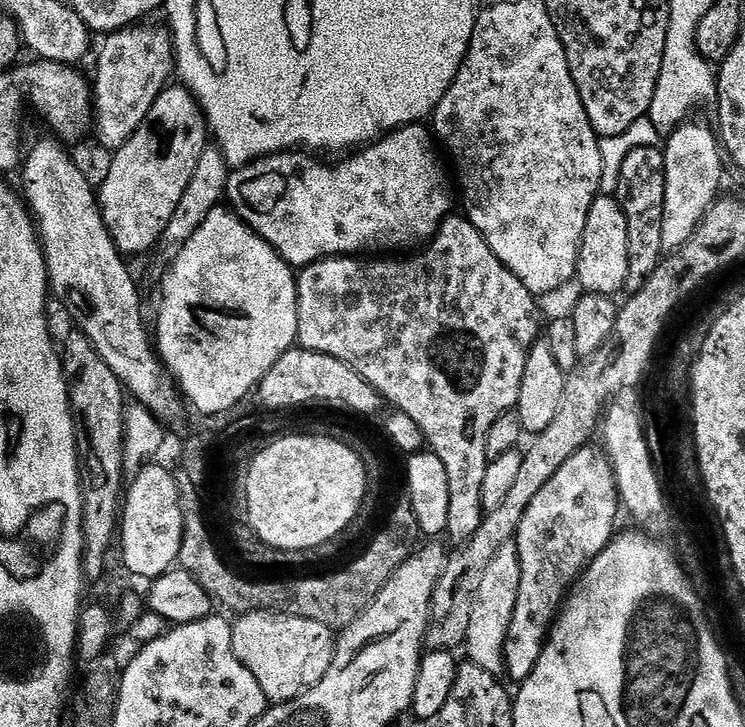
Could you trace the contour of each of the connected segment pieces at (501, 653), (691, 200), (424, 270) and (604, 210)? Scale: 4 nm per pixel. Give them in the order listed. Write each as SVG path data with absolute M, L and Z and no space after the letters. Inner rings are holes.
M515 543L504 544L494 556L482 586L478 586L476 601L470 614L470 630L466 641L467 659L482 666L482 670L497 674L505 671L505 648L511 618L515 612L516 595L520 582L520 556Z
M685 122L667 137L662 151L666 162L666 202L662 222L661 246L677 250L694 234L696 228L721 195L720 179L724 176L725 157L717 133L704 124Z
M449 214L448 217L444 219L443 224L440 225L439 232L436 233L434 239L427 245L428 248L425 250L421 256L412 256L409 260L368 260L372 258L357 258L356 256L330 256L322 260L315 260L312 264L305 264L299 269L298 275L296 277L296 297L298 298L298 344L301 349L306 351L314 351L318 354L332 355L336 359L340 359L342 362L349 364L354 371L360 375L366 382L370 384L380 396L383 396L385 401L389 405L393 404L398 411L401 412L404 416L409 416L411 423L418 427L424 435L427 447L431 451L435 452L438 458L442 458L442 462L447 465L455 465L458 467L464 468L474 468L474 471L471 472L470 476L472 478L472 484L467 484L467 472L462 470L453 469L450 474L452 484L450 486L450 516L447 518L448 522L448 531L447 535L452 536L453 540L456 541L456 544L464 544L471 540L472 536L478 528L481 526L484 519L484 509L482 506L482 488L484 482L485 472L488 468L489 459L488 459L488 435L490 430L494 426L494 422L498 417L504 415L505 412L510 412L515 409L516 403L518 402L518 394L520 393L520 387L522 386L522 374L524 373L524 367L528 361L529 349L524 348L524 344L520 341L520 335L523 332L536 332L540 328L540 320L536 317L536 300L537 297L533 293L529 292L527 286L523 284L516 275L506 267L506 265L501 262L501 260L496 257L494 250L490 250L490 246L482 238L482 234L478 234L476 227L469 222L463 215L460 214Z
M597 195L592 201L588 217L586 218L586 226L584 233L580 239L580 253L576 259L575 279L580 280L580 284L585 293L594 295L602 295L607 297L615 297L615 292L623 293L627 282L628 274L628 223L626 222L626 214L622 210L619 199L616 196Z

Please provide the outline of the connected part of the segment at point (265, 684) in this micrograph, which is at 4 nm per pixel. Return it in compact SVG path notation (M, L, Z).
M246 612L232 624L233 650L242 666L250 670L258 685L272 702L296 702L310 688L324 683L332 670L336 655L333 629L310 618L293 616L287 612Z

